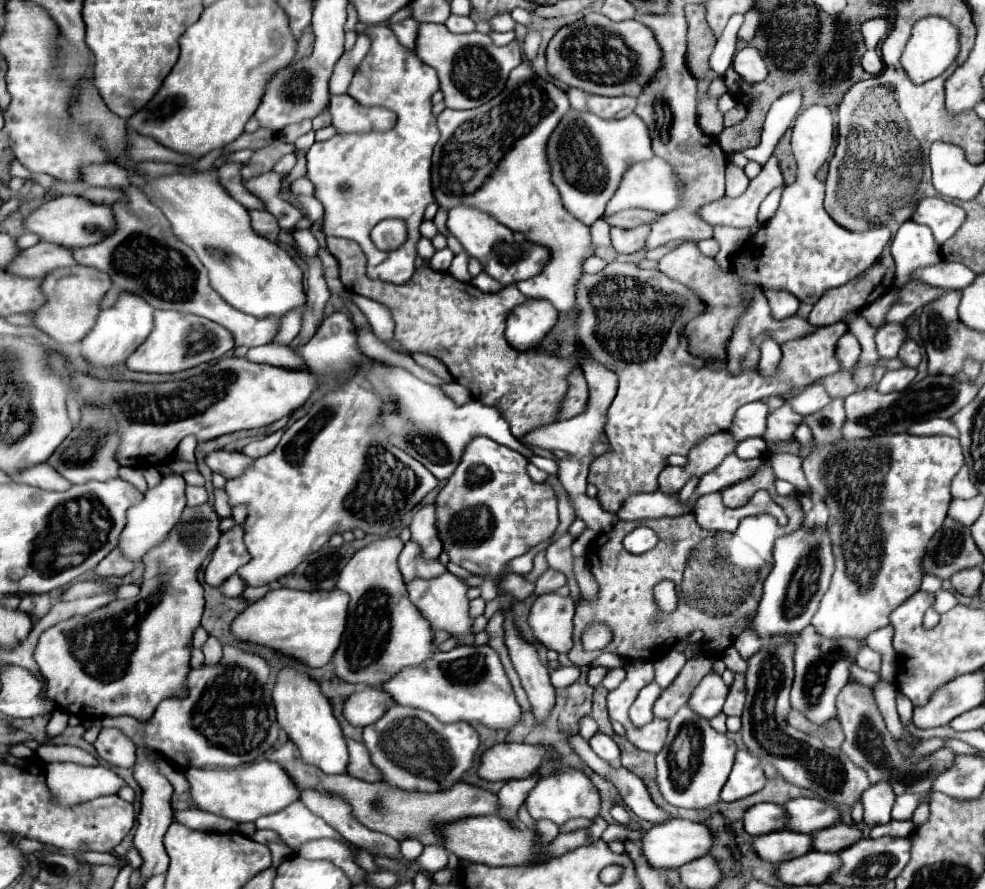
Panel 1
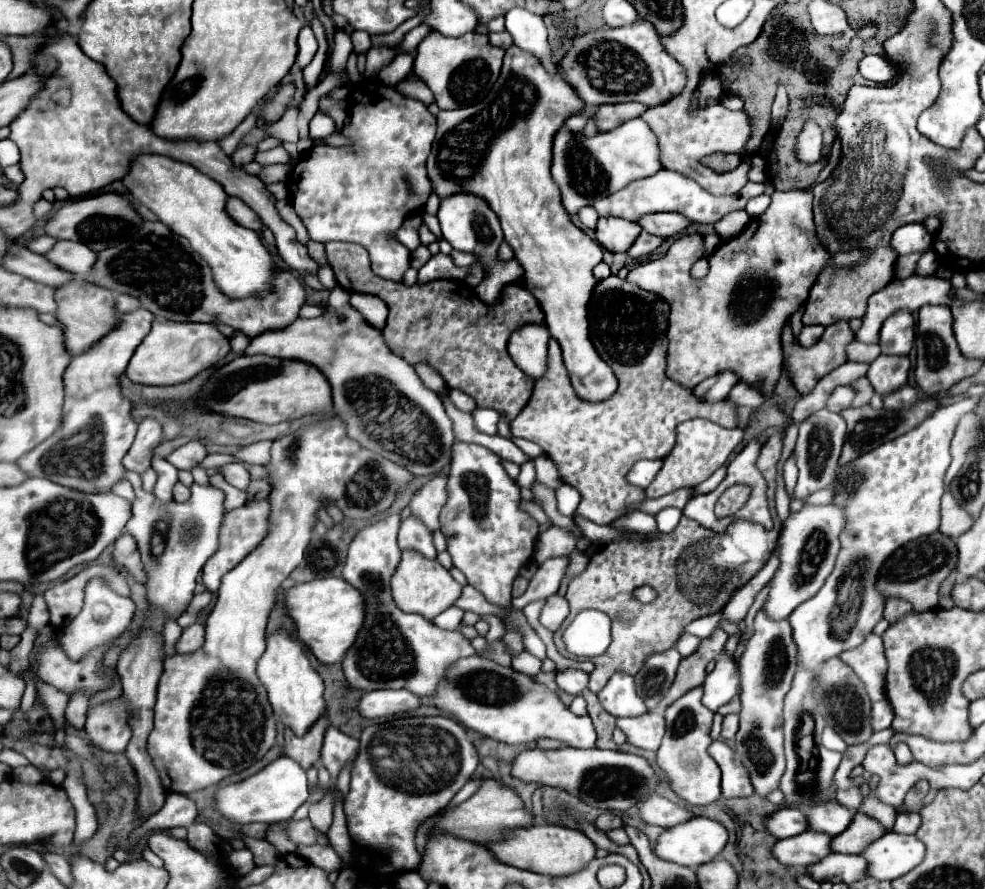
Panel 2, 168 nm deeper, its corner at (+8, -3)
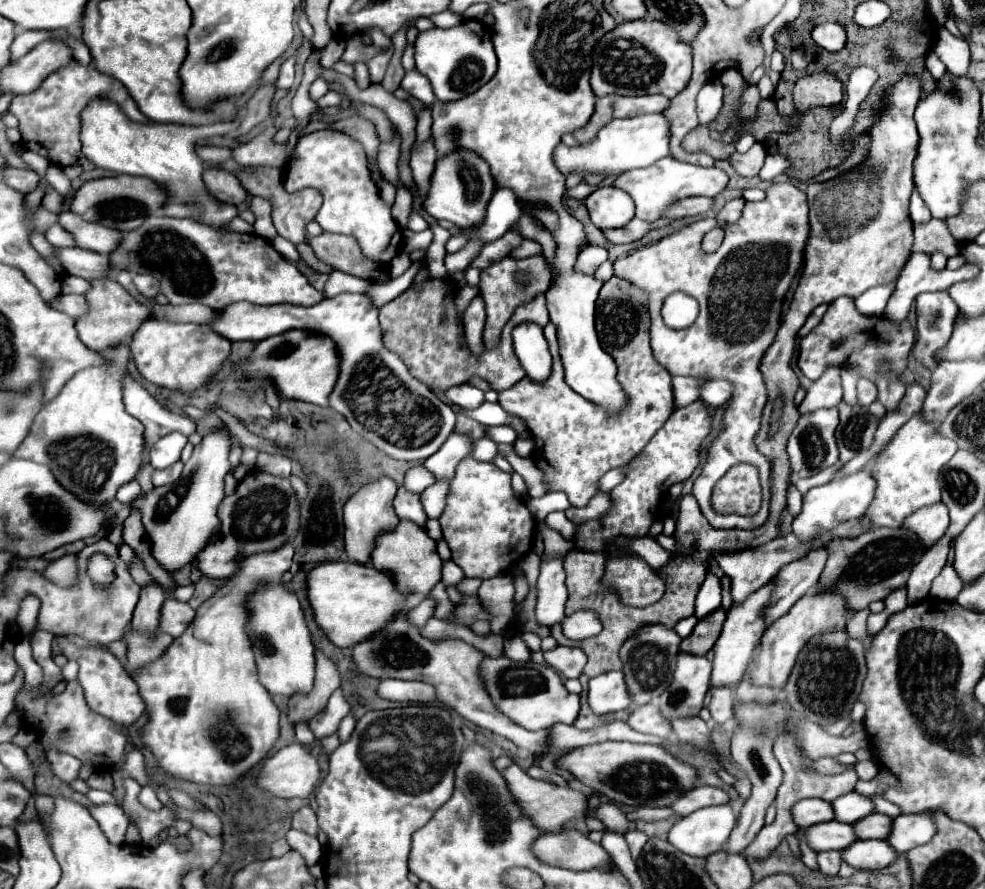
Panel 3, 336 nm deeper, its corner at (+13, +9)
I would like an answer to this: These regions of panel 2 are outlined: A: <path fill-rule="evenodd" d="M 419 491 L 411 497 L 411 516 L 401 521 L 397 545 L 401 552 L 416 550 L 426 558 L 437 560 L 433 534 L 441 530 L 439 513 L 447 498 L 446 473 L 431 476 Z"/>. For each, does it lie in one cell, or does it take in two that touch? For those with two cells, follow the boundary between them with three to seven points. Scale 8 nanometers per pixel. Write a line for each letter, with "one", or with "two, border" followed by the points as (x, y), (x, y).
A: two, border (411, 516), (416, 517), (432, 534)

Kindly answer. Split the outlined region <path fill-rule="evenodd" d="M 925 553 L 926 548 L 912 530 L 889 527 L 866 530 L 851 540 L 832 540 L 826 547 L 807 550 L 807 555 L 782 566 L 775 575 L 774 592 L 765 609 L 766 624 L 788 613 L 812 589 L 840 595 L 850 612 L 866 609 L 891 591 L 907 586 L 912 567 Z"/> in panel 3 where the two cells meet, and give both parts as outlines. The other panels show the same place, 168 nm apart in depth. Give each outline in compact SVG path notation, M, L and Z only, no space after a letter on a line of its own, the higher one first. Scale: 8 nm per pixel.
M889 527L866 530L851 540L832 540L826 548L829 557L813 589L840 595L850 612L866 609L870 603L884 600L891 591L907 586L912 567L926 553L912 530Z
M826 547L807 550L807 555L778 570L774 577L774 592L765 609L767 625L788 613L805 593L814 588L828 557Z

